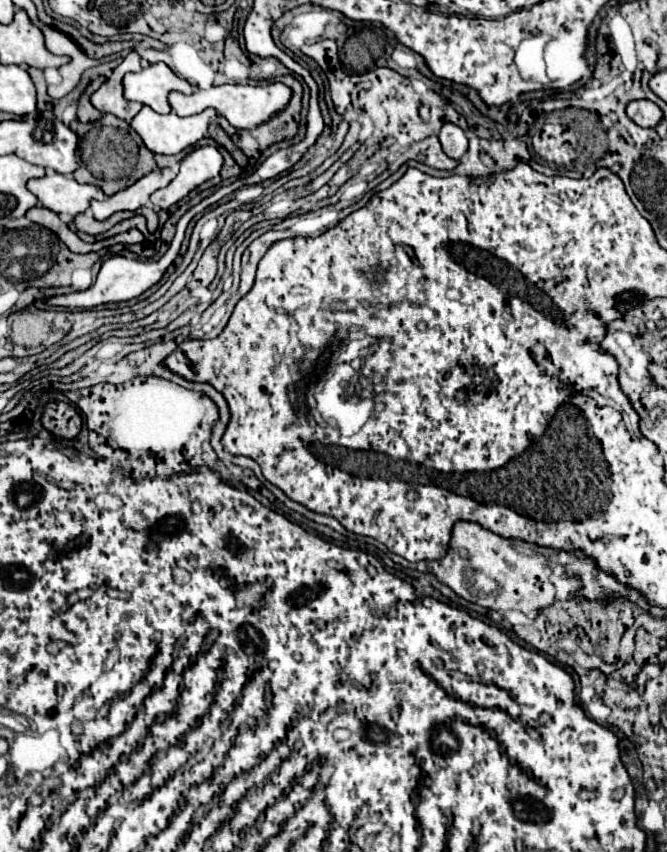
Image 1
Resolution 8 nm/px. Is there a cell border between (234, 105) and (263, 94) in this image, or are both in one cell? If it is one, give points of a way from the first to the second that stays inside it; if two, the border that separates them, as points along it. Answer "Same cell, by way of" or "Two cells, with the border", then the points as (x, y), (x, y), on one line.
Same cell, by way of (248, 101)

